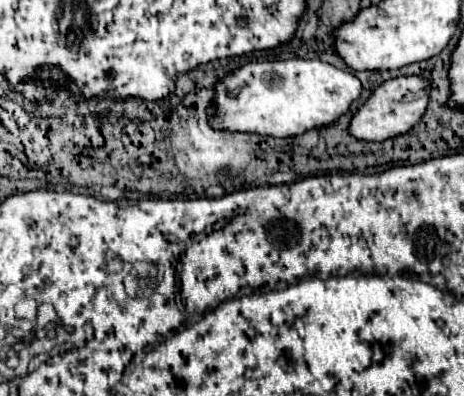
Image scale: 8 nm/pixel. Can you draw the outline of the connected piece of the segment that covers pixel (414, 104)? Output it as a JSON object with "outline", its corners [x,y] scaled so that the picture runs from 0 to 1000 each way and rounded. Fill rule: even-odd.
{"outline":[[[862,192],[819,212],[797,237],[797,247],[763,283],[750,313],[754,343],[789,359],[823,359],[879,333],[914,288],[922,263],[922,237],[927,237],[927,217],[922,217],[922,202],[909,192]]]}

